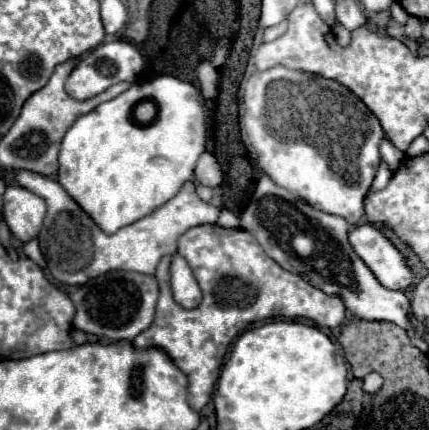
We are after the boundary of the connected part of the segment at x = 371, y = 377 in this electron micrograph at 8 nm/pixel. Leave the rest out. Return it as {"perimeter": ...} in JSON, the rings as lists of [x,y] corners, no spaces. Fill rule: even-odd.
{"perimeter":[[[369,373],[363,381],[365,381],[363,383],[363,391],[369,393],[369,395],[375,395],[381,389],[381,383],[383,383],[383,379],[377,373]]]}

